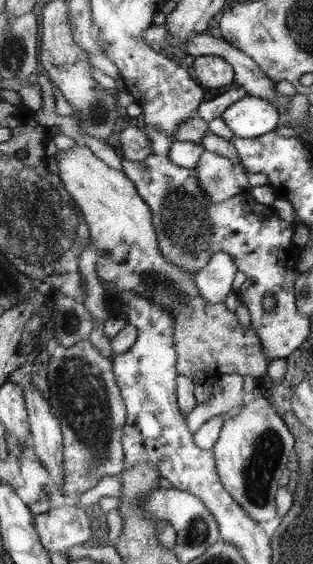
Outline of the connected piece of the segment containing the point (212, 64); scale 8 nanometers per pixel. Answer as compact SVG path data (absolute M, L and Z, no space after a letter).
M200 56L192 62L195 78L205 89L214 92L220 86L236 82L234 68L220 56Z

